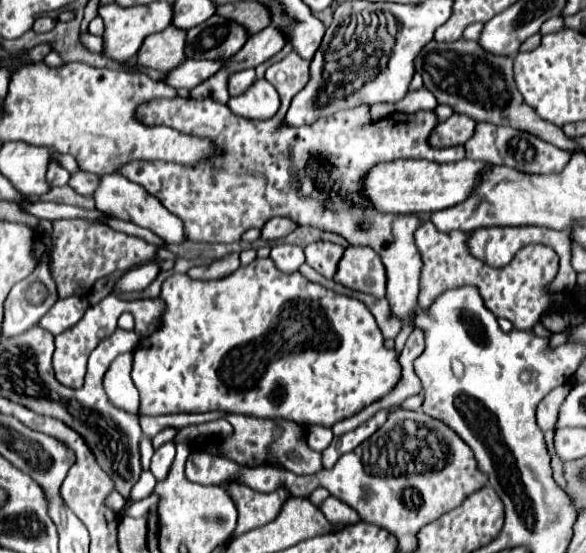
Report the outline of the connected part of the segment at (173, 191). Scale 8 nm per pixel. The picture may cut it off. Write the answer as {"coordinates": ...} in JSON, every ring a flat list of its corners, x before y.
{"coordinates":[[291,52,271,64,265,78,281,96,281,108,269,120,241,118,233,114,229,106,211,102,209,98,163,98,145,102,137,110,143,124,163,124,187,134,207,136,221,148,221,156,195,168,165,162,131,162,125,164,119,174,141,184,149,194,159,198,169,212,183,218,185,234,191,242,237,242,249,228,259,228,261,240,273,242,293,232,297,224,309,224,341,234,353,246,371,246,381,256,387,270,387,300,391,312,401,322,411,324,411,314,417,310,423,268,413,232,421,222,413,214,385,218,385,214,379,214,367,200,355,194,357,180,371,166,397,158,457,162,465,158,465,148,451,146,433,150,427,144,429,132,437,126,435,112,393,112,373,120,367,106,357,106,329,118,319,118,311,126,287,126,285,112,291,98,309,80,309,62]]}

